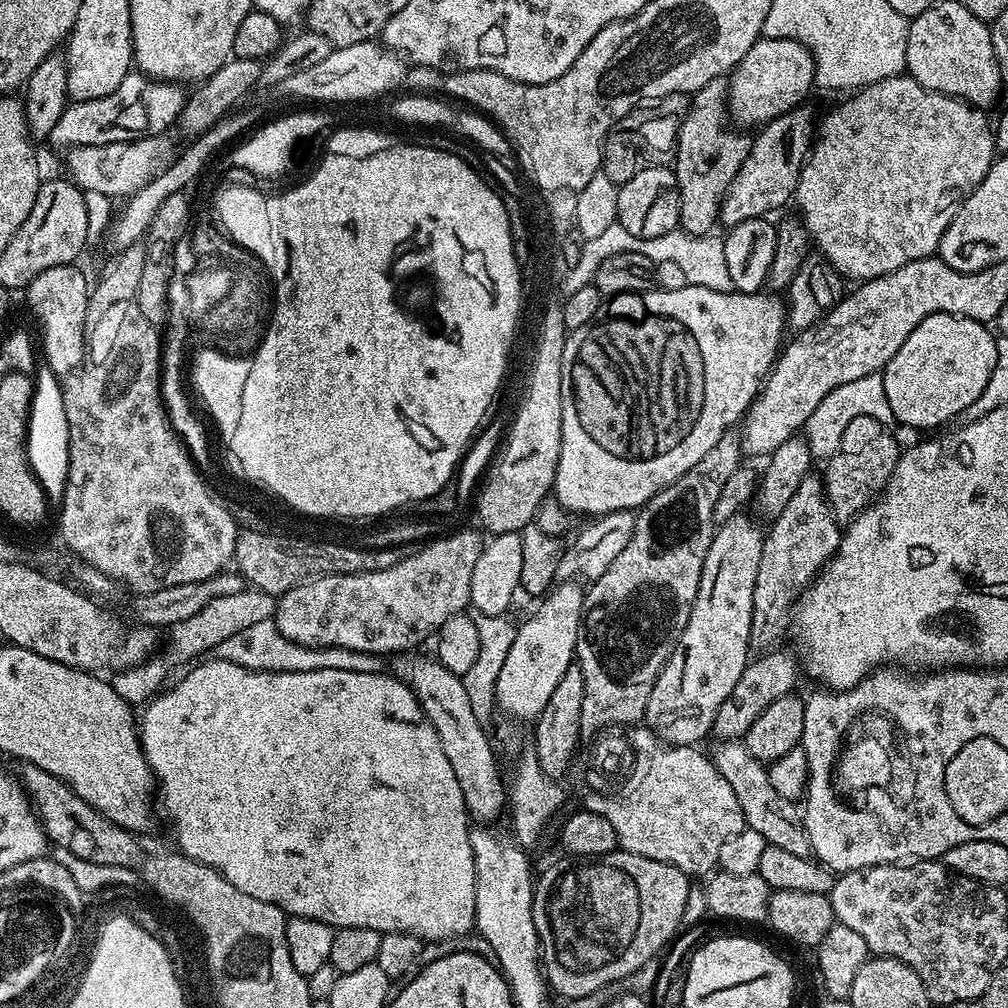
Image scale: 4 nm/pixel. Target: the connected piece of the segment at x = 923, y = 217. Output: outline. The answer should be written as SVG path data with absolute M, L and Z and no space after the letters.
M907 74L874 82L870 86L853 91L849 96L852 97L842 101L833 112L826 113L821 124L819 121L818 131L815 133L808 157L804 159L800 171L794 205L796 204L797 210L800 211L799 217L802 219L804 229L808 231L811 243L815 247L816 244L820 247L817 248L819 255L827 258L835 266L836 271L849 281L863 282L878 278L882 274L890 274L906 266L906 262L924 260L933 255L939 249L940 239L946 226L950 226L954 214L958 214L960 203L975 190L978 182L982 182L982 178L986 178L997 150L993 125L984 117L987 115L981 109L974 108L957 97L931 92L929 88L923 88L918 81Z

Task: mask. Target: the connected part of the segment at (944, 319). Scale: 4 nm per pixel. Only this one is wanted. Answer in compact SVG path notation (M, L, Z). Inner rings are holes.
M949 312L930 314L898 346L898 354L890 358L882 373L886 386L886 402L890 402L893 421L908 428L936 428L947 420L963 417L967 408L978 402L978 394L986 390L990 374L994 374L994 362L998 362L997 337L987 323L965 316L952 316Z

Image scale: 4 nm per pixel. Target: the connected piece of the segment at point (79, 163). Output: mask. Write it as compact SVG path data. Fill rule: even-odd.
M161 134L158 136L140 137L130 142L102 143L98 146L75 146L67 151L66 166L70 173L69 177L88 194L94 192L102 196L114 198L127 198L135 193L160 172L160 169L169 165L176 156L176 145L169 139L170 136Z

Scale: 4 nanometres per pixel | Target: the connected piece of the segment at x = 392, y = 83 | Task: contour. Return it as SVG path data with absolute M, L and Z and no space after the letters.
M367 40L354 46L333 48L322 62L286 78L282 91L288 96L301 96L304 100L333 100L336 104L344 104L347 100L372 100L375 96L386 95L403 82L404 64L405 57L399 52L385 48L376 40Z

